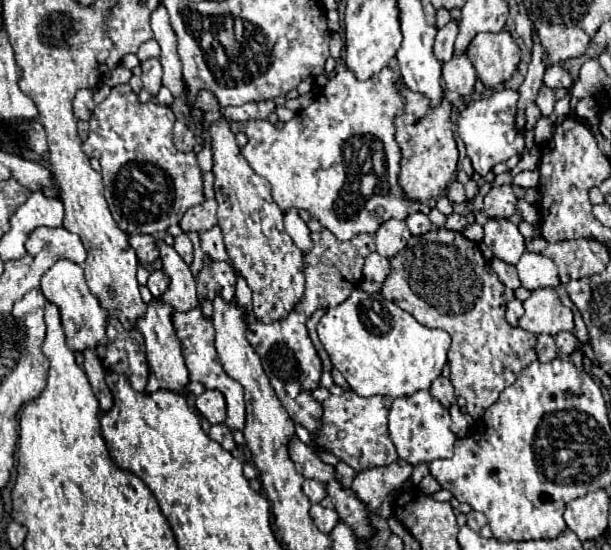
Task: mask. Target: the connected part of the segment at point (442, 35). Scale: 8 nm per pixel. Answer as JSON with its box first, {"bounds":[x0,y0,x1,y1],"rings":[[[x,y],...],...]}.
{"bounds":[433,20,459,62],"rings":[[[449,20],[443,28],[437,30],[433,52],[435,52],[439,62],[447,62],[453,56],[453,44],[455,44],[455,38],[457,38],[457,26],[459,24],[455,20]]]}

